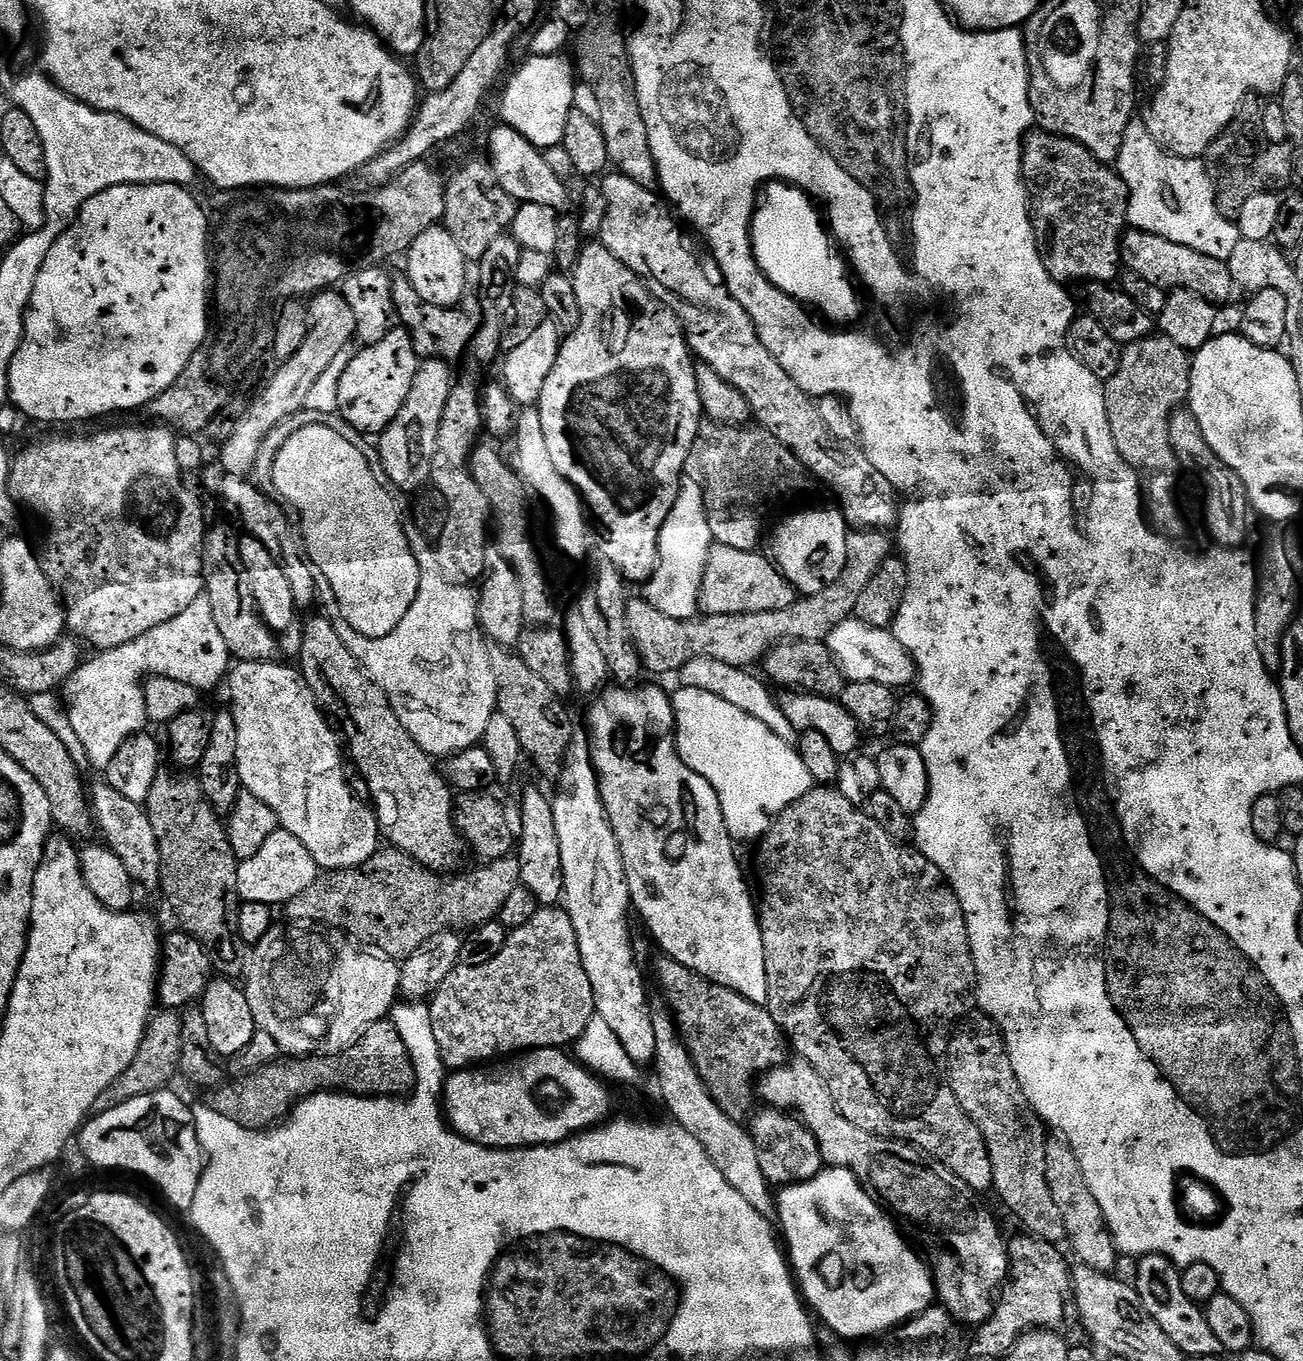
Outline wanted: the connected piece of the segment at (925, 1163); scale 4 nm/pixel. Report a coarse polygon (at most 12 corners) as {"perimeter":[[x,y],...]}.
{"perimeter":[[808,1060],[763,1073],[827,1167],[932,1248],[935,1299],[992,1317],[1010,1248],[958,1174],[854,1126]]}

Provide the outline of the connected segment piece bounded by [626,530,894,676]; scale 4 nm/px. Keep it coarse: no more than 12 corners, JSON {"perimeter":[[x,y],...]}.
{"perimeter":[[852,530],[826,590],[766,614],[675,620],[629,599],[640,663],[658,675],[691,660],[745,670],[783,640],[827,641],[894,540]]}

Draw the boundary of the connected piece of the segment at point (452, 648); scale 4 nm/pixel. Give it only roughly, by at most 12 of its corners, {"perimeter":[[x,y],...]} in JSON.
{"perimeter":[[420,556],[385,638],[317,603],[423,752],[477,747],[497,711],[477,589]]}

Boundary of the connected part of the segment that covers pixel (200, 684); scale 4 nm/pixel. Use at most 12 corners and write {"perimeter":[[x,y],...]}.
{"perimeter":[[194,598],[178,618],[97,651],[63,684],[98,770],[149,723],[142,683],[205,690],[232,664]]}

